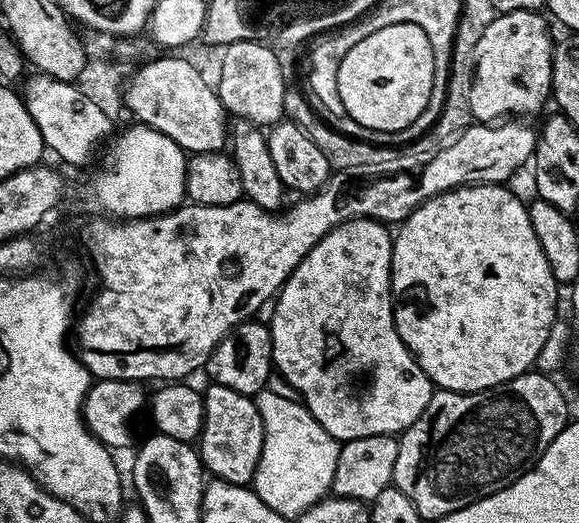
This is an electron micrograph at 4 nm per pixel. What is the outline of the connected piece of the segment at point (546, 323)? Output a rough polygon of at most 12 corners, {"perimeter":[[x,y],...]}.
{"perimeter":[[506,184],[397,227],[394,323],[435,387],[535,365],[560,283]]}

